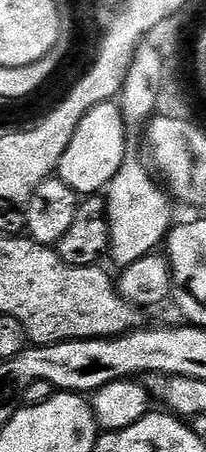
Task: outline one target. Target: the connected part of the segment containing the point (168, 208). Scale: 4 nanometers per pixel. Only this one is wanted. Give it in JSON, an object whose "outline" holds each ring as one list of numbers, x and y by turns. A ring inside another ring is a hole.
{"outline":[[134,156,127,157,104,194,106,216,110,224,108,254,111,259,114,257,122,268,140,260,145,254,155,253,165,243,167,234,176,222,175,203,171,195,165,185,152,173,151,167,147,166]]}

